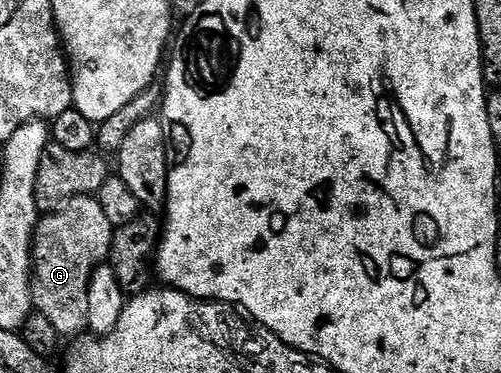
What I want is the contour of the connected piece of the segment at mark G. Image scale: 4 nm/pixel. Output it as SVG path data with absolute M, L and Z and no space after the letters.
M85 196L82 198L72 198L69 202L64 203L59 210L55 212L48 212L43 215L36 223L36 235L32 238L32 304L35 313L47 316L49 320L54 324L54 328L58 328L61 339L72 340L77 336L83 335L88 330L87 313L88 308L88 296L90 292L90 276L96 271L98 266L103 266L109 261L112 253L112 231L113 227L110 224L110 220L106 216L105 210L102 209L99 197Z

